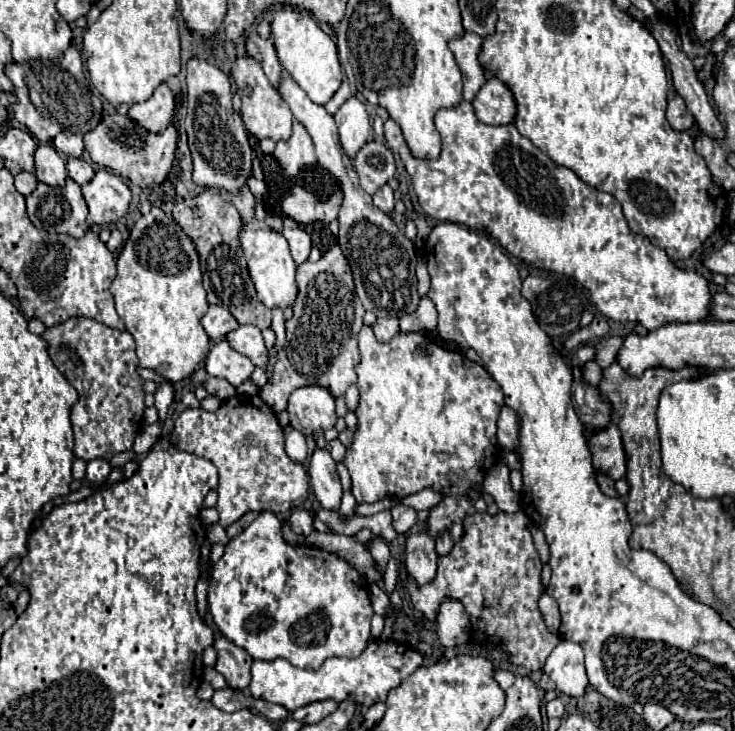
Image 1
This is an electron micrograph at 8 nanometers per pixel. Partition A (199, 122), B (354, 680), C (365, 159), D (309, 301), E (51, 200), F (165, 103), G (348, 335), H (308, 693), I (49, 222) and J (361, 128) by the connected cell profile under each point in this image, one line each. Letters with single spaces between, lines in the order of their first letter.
A
B H
C
D G
E I
F
J

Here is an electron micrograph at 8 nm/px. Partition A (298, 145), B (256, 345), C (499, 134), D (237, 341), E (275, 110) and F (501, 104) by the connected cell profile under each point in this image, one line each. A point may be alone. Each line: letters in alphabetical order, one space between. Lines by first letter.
A
B D
C
E
F

